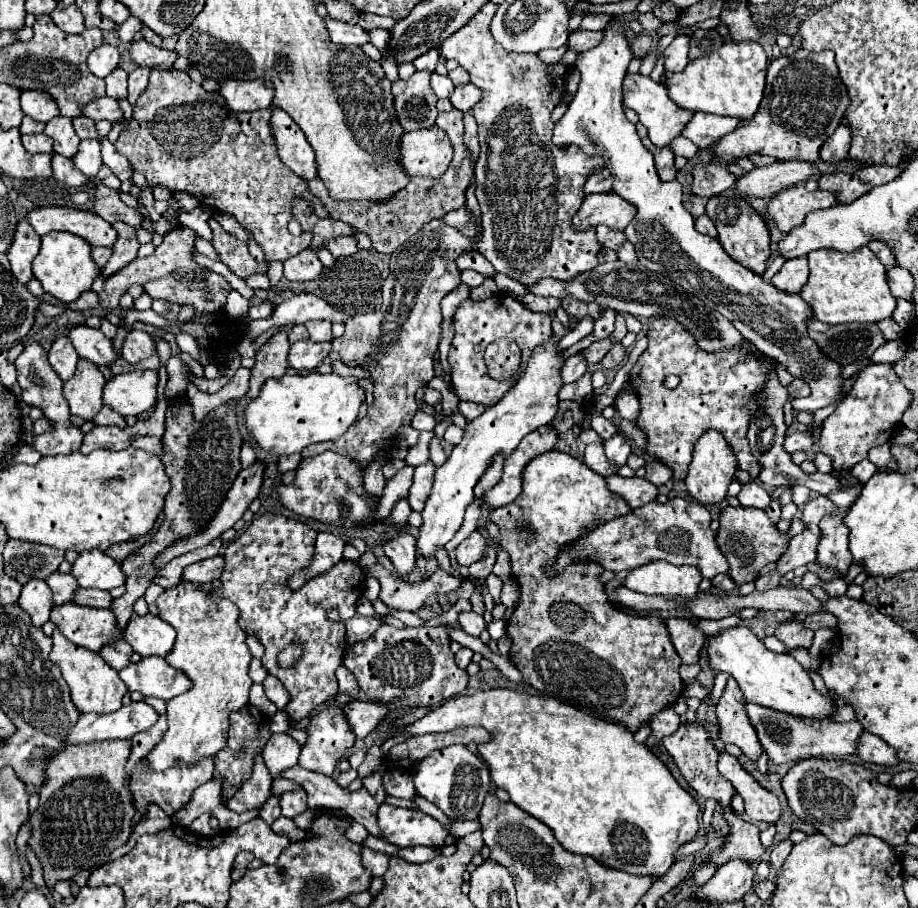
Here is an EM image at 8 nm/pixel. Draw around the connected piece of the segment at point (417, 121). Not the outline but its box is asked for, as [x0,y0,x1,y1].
[392,71,438,131]

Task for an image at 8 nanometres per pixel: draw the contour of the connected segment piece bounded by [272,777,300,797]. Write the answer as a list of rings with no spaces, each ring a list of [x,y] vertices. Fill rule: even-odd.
[[[278,777],[278,779],[274,779],[274,783],[272,783],[272,795],[280,797],[284,791],[292,791],[292,789],[298,789],[299,787],[299,785],[292,785],[292,781],[288,779]]]

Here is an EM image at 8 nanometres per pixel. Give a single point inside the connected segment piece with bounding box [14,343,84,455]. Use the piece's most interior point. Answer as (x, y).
(41, 387)

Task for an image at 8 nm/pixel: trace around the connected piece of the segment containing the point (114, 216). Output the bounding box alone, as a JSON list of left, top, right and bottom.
[92,183,142,227]

